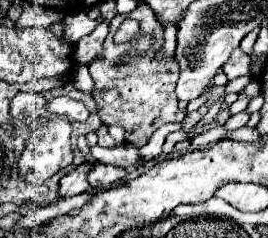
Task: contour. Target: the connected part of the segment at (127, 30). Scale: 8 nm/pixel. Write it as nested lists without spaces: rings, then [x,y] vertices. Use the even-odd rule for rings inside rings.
[[[127,18],[127,20],[121,24],[119,32],[115,34],[115,42],[117,42],[117,44],[131,42],[131,40],[135,40],[137,36],[139,36],[139,26],[137,26],[137,22],[133,22],[131,18]]]

